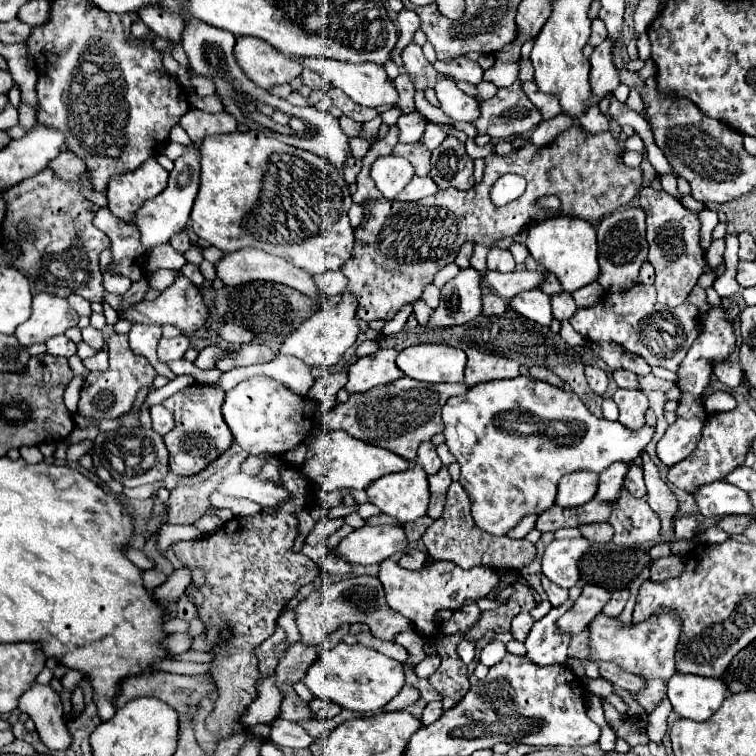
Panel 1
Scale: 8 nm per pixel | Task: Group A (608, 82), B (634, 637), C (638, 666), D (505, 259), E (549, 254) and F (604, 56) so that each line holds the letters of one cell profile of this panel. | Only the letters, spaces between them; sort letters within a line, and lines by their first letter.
A F
B C
D
E

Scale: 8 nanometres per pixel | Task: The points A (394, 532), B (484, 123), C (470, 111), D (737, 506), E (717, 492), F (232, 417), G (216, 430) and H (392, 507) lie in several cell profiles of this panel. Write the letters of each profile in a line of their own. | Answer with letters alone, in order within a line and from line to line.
A
B
C
D E
F
G
H

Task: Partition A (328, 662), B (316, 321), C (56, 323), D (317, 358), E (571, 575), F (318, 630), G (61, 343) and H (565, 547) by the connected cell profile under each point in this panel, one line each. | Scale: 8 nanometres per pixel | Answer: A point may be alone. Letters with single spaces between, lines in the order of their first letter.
A
B D
C
E H
F
G

